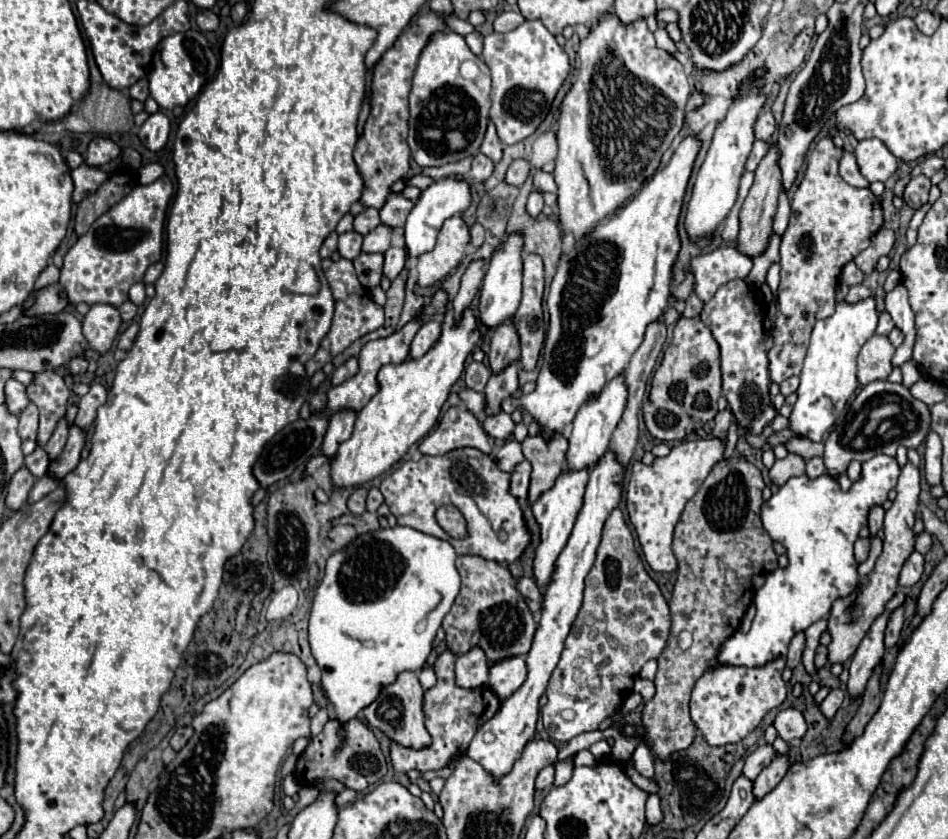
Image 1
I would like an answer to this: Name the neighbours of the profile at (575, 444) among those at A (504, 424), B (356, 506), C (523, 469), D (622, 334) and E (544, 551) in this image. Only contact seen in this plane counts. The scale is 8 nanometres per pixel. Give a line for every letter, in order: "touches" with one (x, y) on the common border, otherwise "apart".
A: apart
B: apart
C: apart
D: touches (596, 397)
E: touches (577, 470)

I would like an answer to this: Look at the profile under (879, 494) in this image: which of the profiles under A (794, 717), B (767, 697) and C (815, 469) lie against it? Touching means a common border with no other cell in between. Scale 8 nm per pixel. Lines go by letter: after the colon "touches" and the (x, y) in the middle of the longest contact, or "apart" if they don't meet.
A: apart
B: touches (751, 667)
C: touches (814, 478)

